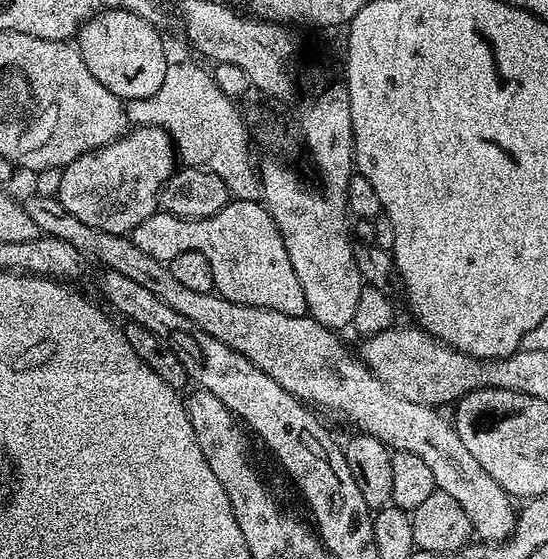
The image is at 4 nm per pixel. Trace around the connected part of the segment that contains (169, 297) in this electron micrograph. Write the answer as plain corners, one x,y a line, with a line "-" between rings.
35,193
30,199
25,199
24,205
28,216
32,216
32,220
36,220
38,229
43,235
68,240
68,244
75,246
87,259
95,258
100,264
99,267
112,272
120,272
120,276
128,276
128,280
142,285
143,288
150,289
154,295
160,296
160,300
164,300
164,304
168,304
168,308
176,308
176,312
180,312
180,316
188,316
188,320
192,320
192,324
196,324
196,328
208,332
208,336
216,336
216,340
220,340
220,344
228,344
228,348
240,352
240,356
248,356
248,360
252,360
252,364
256,364
256,368
268,372
268,376
272,376
272,380
276,380
276,384
280,384
280,388
284,388
292,396
296,396
302,402
317,409
322,408
338,414
354,424
357,431
376,436
393,451
415,453
431,470
435,489
446,492
452,500
456,500
460,504
460,508
464,508
469,523
473,526
473,535
479,541
502,542
512,533
517,518
517,509
516,506
513,506
515,503
511,495
502,489
500,484
497,484
496,480
477,463
472,452
469,452
464,442
460,440
458,430
455,429
453,423
447,417
446,419
442,418
437,409
404,400
392,393
387,386
380,384
378,377
362,363
361,357
355,351
353,354
338,339
341,337
335,331
324,328
315,318
309,316
297,318
296,316
288,316
284,312
265,310
259,306
236,304
232,300
223,298
217,292
212,294
195,292
173,278
167,263
152,260
152,256
148,256
140,248
136,248
133,237
113,234
112,232
100,232
100,228
88,228
88,224
84,224
84,220
72,216
72,212
68,212
68,208
64,208
64,204
60,204
57,197
49,198

